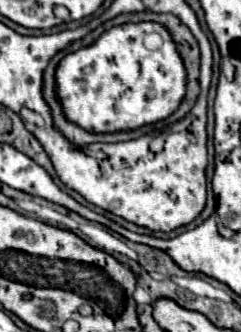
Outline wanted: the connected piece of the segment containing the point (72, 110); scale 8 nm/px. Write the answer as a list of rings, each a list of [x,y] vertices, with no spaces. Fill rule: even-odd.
[[[128,22],[120,26],[112,26],[104,30],[94,44],[84,46],[76,52],[66,54],[56,66],[56,98],[64,110],[68,122],[78,124],[86,132],[126,132],[138,130],[148,124],[156,124],[166,120],[170,114],[178,110],[186,94],[186,66],[180,58],[172,36],[158,22]],[[156,32],[162,38],[162,46],[158,52],[152,52],[144,46],[144,38]]]

